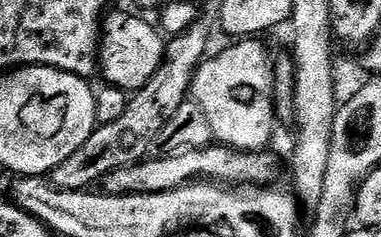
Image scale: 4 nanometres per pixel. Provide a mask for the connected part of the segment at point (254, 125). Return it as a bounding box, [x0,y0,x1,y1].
[190,40,277,151]

